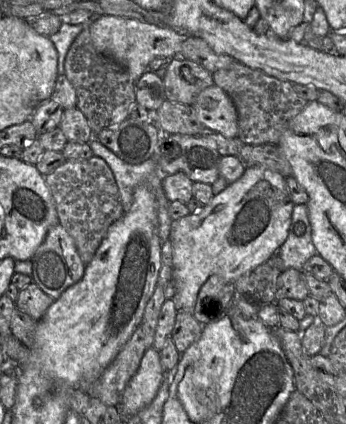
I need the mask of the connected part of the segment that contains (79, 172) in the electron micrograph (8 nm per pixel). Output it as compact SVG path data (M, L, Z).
M93 155L89 159L65 161L45 176L45 182L52 195L59 224L73 238L82 262L89 264L109 227L124 214L112 170L105 160Z

